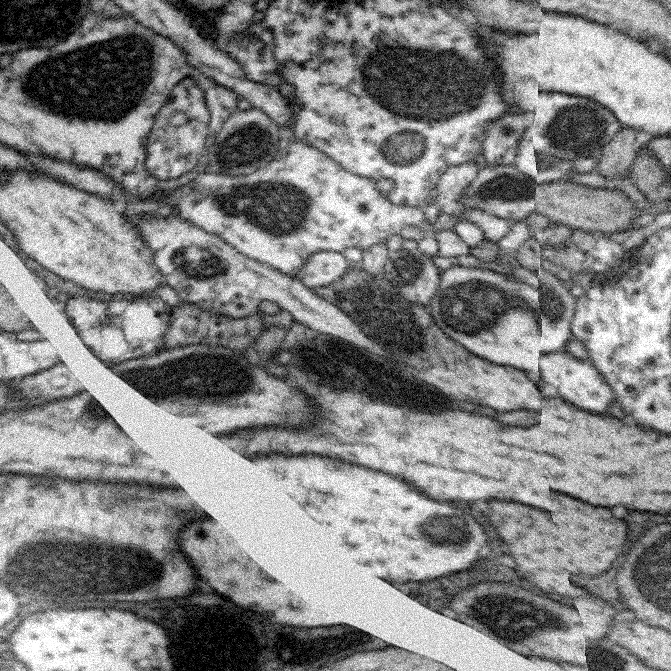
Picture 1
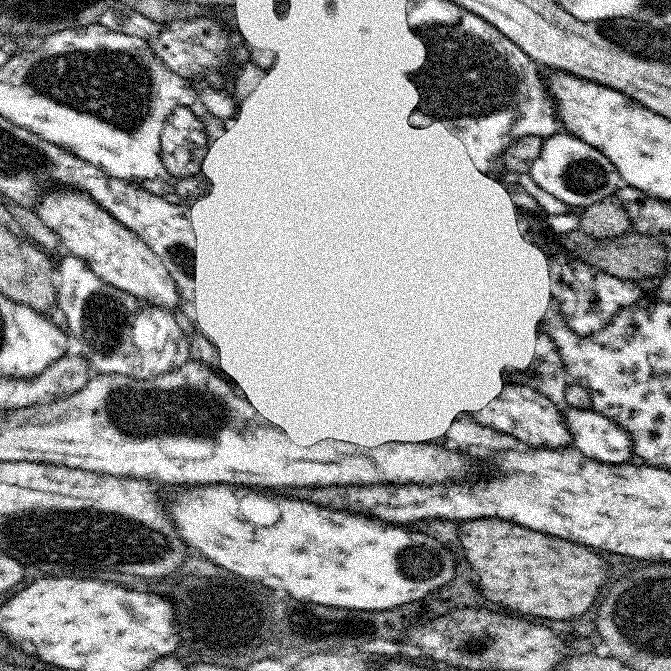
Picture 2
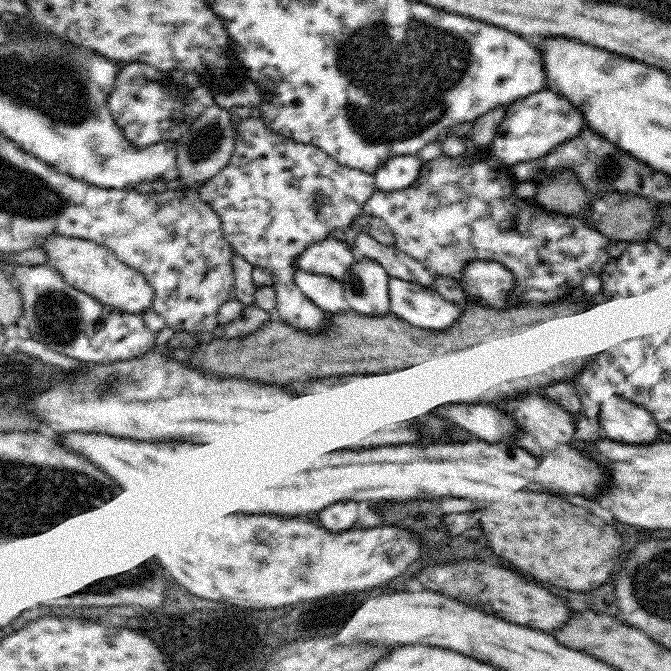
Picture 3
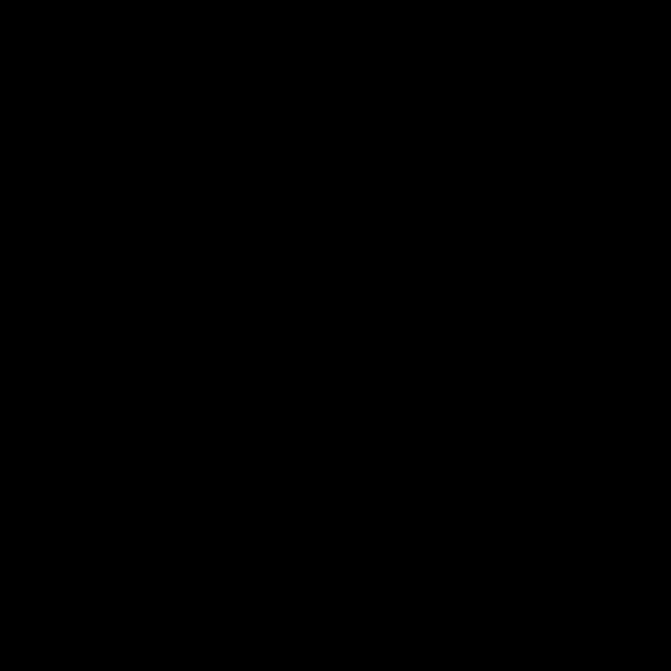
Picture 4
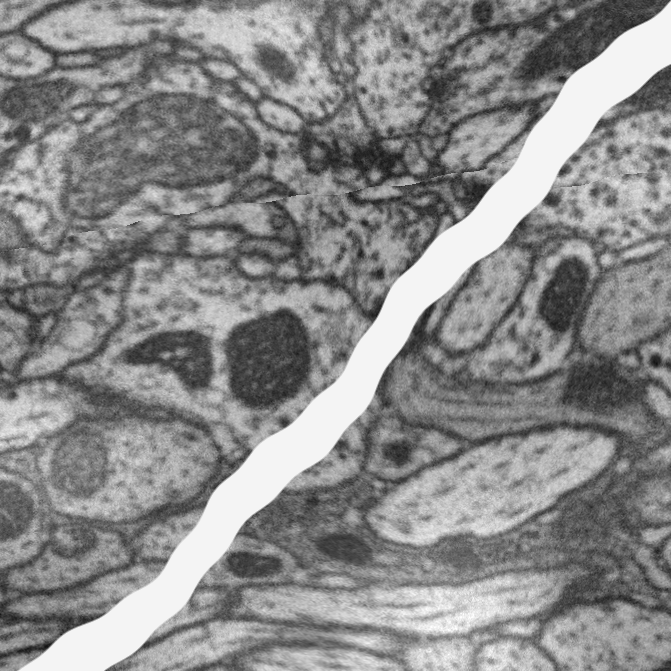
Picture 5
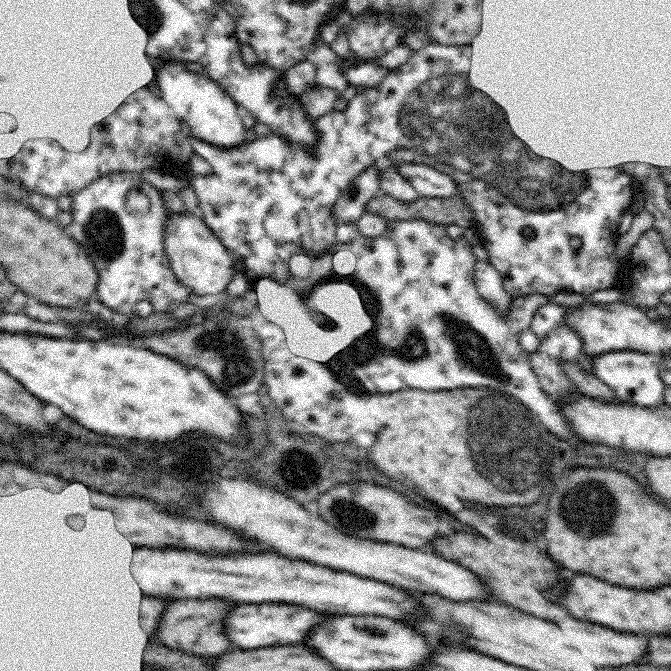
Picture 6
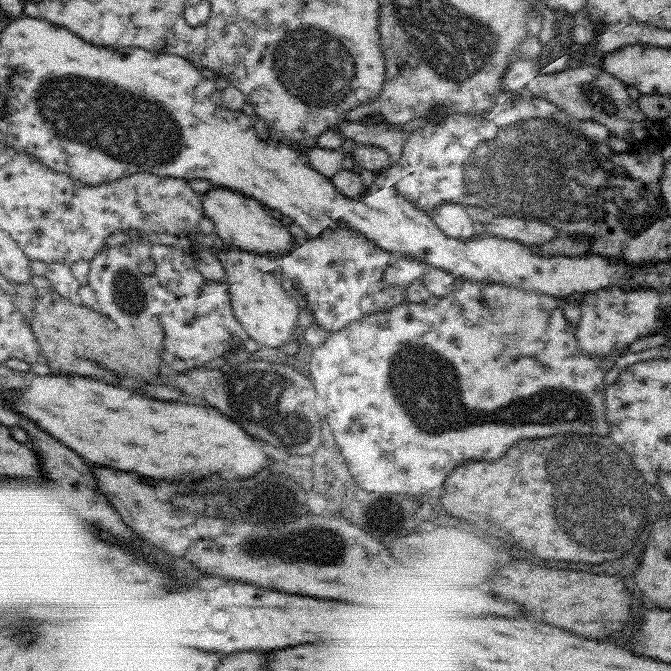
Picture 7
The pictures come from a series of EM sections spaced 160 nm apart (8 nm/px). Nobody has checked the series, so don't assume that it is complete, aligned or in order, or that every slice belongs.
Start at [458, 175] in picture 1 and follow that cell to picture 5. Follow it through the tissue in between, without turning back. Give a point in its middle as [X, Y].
[282, 117]

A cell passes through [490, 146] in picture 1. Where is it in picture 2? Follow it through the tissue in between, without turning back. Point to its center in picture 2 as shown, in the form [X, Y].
[519, 159]

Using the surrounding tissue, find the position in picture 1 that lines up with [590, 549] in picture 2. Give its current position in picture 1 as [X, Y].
[596, 504]

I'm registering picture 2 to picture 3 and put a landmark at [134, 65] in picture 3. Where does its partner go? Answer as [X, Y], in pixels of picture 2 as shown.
[181, 86]

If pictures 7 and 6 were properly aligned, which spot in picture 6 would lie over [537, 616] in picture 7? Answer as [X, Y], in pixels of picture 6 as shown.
[449, 575]

